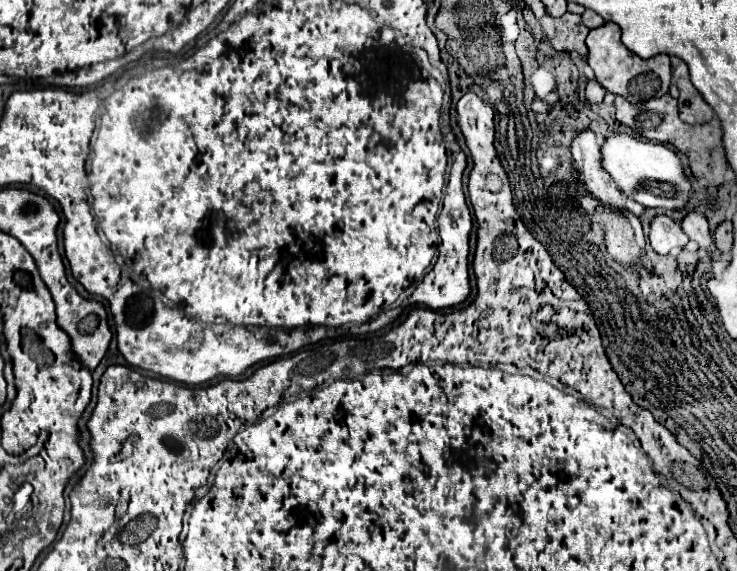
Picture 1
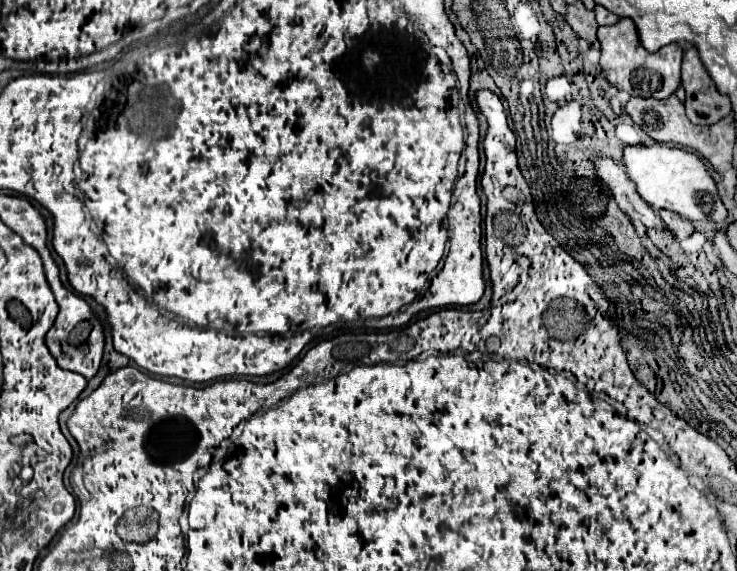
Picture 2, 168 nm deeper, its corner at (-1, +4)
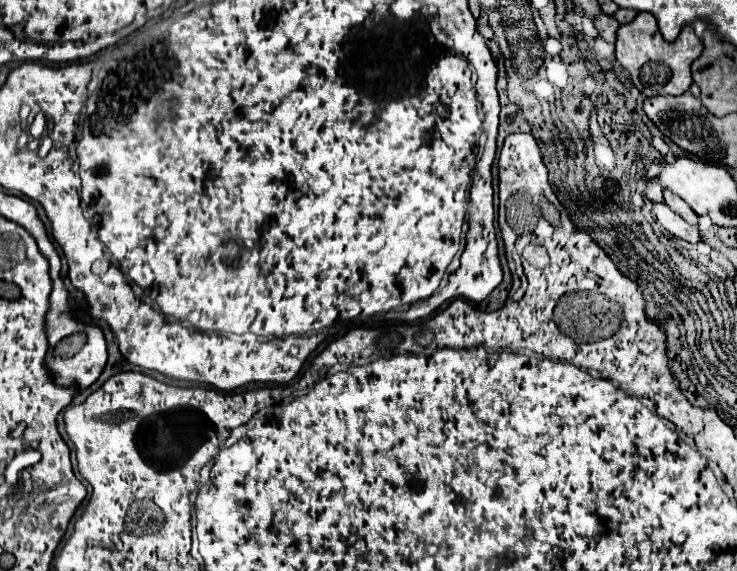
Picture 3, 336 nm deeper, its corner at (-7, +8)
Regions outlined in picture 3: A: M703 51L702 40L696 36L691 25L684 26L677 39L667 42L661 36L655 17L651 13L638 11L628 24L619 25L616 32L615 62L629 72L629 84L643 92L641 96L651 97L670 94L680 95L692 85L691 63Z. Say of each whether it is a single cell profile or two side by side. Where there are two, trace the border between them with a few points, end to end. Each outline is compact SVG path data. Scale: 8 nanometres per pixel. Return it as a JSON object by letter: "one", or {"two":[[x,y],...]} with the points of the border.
{"A":"one"}

